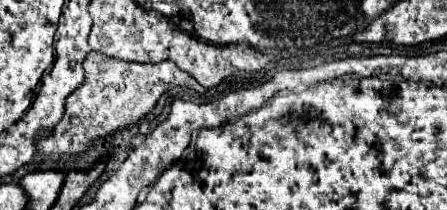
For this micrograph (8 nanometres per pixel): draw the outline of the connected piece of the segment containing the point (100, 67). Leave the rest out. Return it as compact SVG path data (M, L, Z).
M91 51L83 61L83 69L85 69L85 81L67 97L63 119L51 131L47 131L49 135L41 135L35 141L37 153L41 157L49 157L57 161L65 155L77 157L87 153L93 147L95 139L109 137L145 119L155 109L159 97L171 87L183 85L197 93L207 91L189 73L183 73L173 61L163 61L155 65L125 63Z

